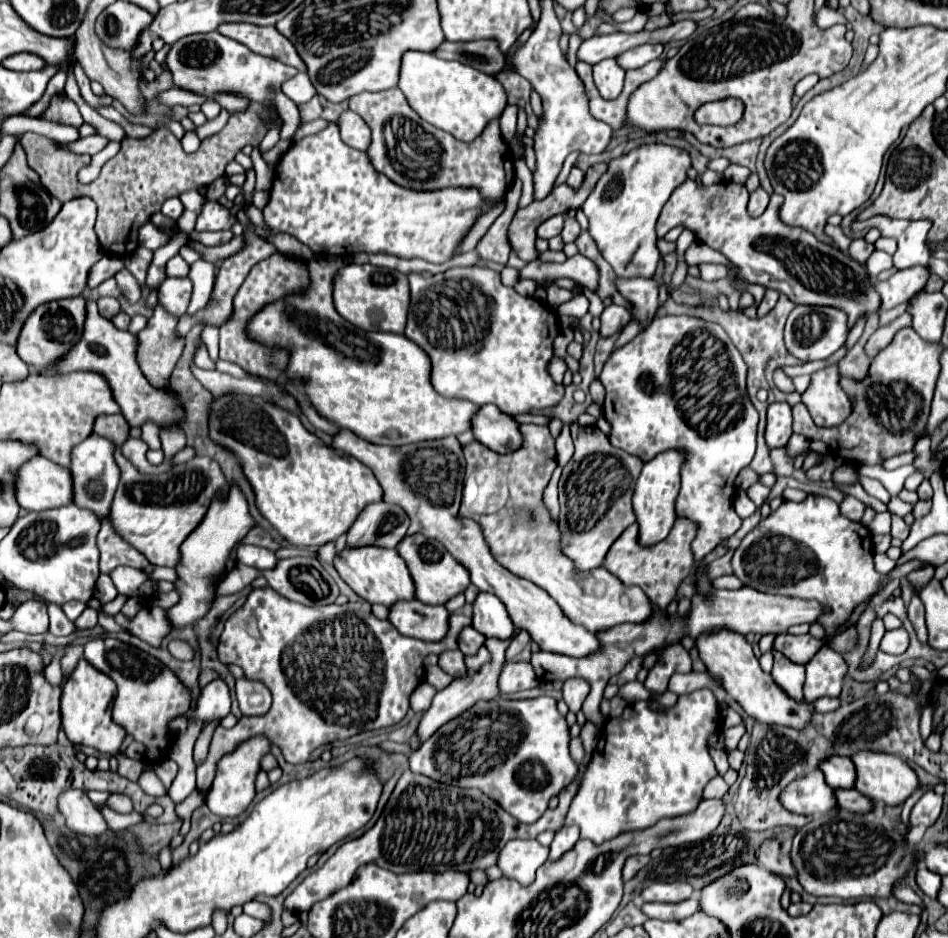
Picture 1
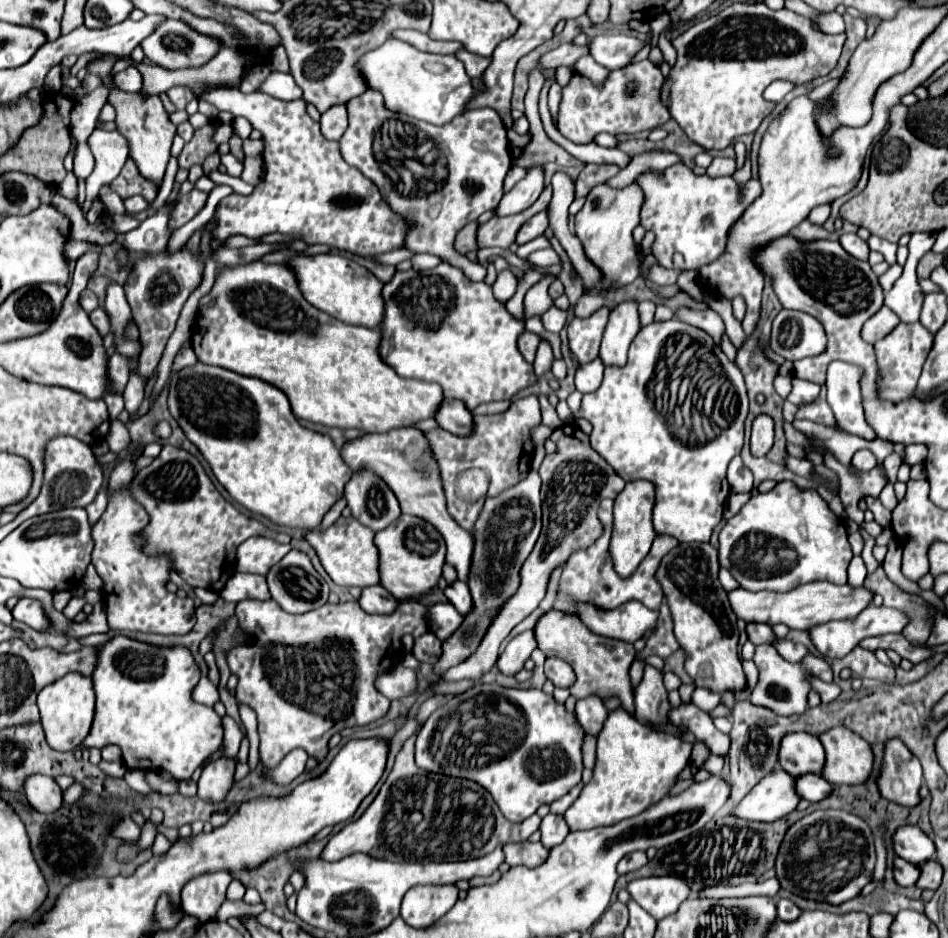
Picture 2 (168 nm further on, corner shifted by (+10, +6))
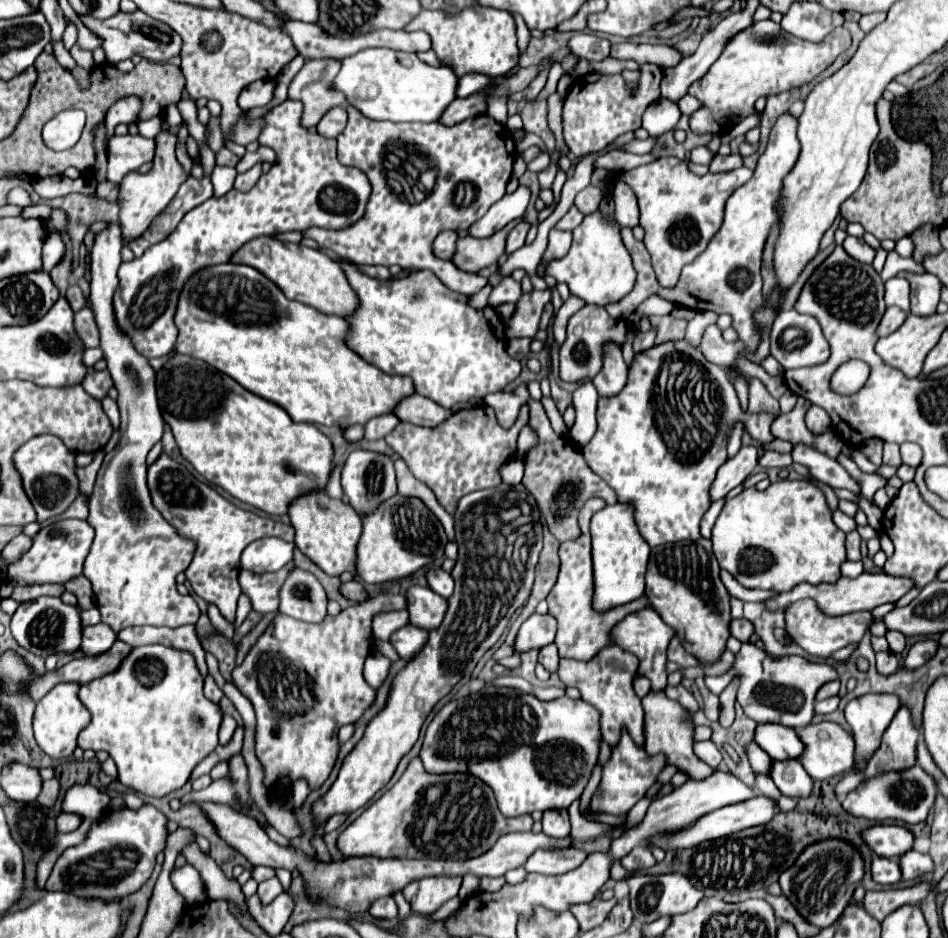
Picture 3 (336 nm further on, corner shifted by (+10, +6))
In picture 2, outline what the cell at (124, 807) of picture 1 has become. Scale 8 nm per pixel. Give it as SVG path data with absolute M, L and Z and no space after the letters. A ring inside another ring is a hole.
M74 782L68 790L64 790L64 804L76 804L84 794L84 786Z

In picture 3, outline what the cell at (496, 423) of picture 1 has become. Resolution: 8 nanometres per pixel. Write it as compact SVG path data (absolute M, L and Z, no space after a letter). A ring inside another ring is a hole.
M420 394L406 396L406 400L402 400L402 404L398 404L398 408L394 410L394 416L398 416L398 420L416 426L438 426L450 414L450 410L434 404L430 398L424 398Z

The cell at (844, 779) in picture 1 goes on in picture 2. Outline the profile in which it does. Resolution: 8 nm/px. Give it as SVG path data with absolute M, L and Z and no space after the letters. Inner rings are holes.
M802 732L802 734L788 734L782 738L780 766L794 778L804 776L806 772L822 774L824 764L826 754L818 736Z

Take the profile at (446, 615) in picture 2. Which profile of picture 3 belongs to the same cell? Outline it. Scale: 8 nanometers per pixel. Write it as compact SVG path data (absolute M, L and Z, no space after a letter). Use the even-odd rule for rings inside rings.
M410 586L406 590L410 624L420 626L424 630L434 630L440 626L446 614L446 600L424 586Z

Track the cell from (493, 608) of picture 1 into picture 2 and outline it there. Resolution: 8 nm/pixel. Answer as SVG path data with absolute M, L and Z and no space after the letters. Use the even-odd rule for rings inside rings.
M456 580L452 586L448 586L444 590L444 594L462 616L466 616L466 612L470 612L470 608L474 608L474 604L470 600L470 588L466 588L466 584L460 580Z

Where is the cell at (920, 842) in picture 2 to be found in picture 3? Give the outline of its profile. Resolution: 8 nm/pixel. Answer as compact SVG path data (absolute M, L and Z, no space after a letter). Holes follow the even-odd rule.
M880 824L866 828L866 832L862 832L862 840L876 856L884 858L898 858L900 854L908 852L914 844L914 836L910 830Z

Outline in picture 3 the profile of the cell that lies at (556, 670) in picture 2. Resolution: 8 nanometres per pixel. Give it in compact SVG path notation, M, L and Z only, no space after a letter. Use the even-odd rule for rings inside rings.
M546 644L540 648L540 656L538 656L540 664L548 670L548 672L556 672L558 670L558 648L556 644Z

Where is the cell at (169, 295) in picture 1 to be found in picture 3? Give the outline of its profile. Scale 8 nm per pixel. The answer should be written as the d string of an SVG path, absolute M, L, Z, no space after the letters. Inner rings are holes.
M294 100L282 102L264 116L266 128L258 142L274 148L278 162L248 192L232 188L222 198L212 196L190 210L166 240L150 246L142 258L120 266L120 282L114 292L114 316L144 358L166 356L174 350L178 336L174 310L184 282L196 270L230 260L242 244L258 236L274 236L290 230L302 232L312 226L340 230L362 218L370 196L366 174L358 168L342 166L336 158L336 140L302 128L300 116L302 104Z

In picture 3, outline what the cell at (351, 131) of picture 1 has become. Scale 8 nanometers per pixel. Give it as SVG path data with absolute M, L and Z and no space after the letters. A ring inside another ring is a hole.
M334 106L330 108L322 120L318 122L318 134L326 136L326 138L336 138L344 128L346 128L346 110L342 106Z

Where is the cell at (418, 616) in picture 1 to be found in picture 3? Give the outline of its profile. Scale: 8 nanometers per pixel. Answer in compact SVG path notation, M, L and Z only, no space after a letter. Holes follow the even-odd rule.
M350 580L350 582L340 584L340 594L352 602L364 602L366 600L366 592L358 580Z

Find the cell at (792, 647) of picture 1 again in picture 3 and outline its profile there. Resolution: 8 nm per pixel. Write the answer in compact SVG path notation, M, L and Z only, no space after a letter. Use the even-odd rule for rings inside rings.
M740 618L740 620L732 620L730 622L730 636L738 638L740 642L748 642L748 638L754 634L754 626L746 620L746 618Z

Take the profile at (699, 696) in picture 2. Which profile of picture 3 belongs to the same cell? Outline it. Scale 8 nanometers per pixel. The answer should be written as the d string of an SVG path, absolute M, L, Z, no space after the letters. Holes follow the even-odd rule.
M746 642L742 644L740 652L736 654L734 666L722 676L708 676L706 686L712 694L720 696L722 690L730 684L730 680L740 678L736 700L756 722L778 722L790 728L802 728L812 722L814 718L814 698L820 686L830 680L836 680L838 674L826 662L810 662L802 656L784 656L784 658L770 658L762 648Z

